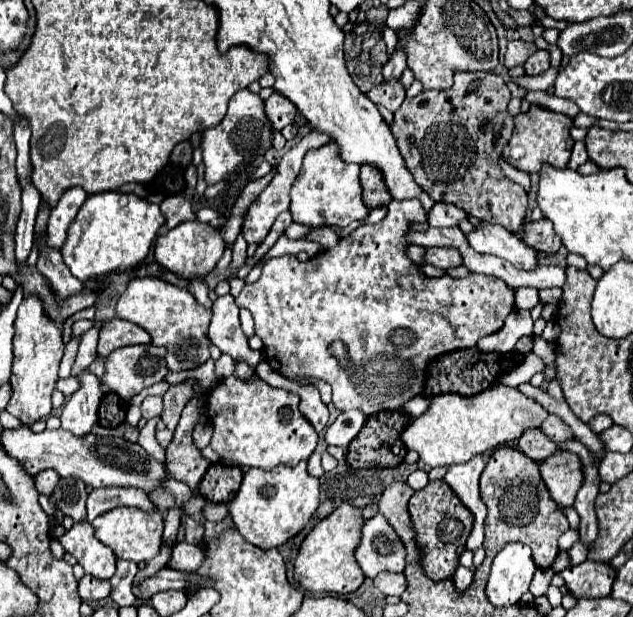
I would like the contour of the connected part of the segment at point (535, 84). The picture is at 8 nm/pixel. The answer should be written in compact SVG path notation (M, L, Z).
M551 67L549 71L541 73L541 75L535 75L535 77L527 77L527 75L517 77L517 79L519 79L517 85L525 87L525 89L543 89L543 91L545 91L545 89L549 89L549 87L553 85L555 77L557 77L557 71Z

